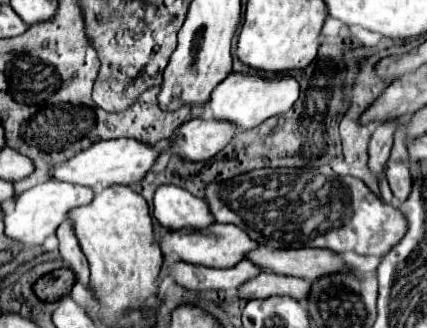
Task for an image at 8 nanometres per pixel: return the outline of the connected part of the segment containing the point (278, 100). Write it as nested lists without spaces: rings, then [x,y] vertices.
[[[230,73],[214,91],[210,97],[210,109],[216,121],[226,121],[238,129],[254,129],[260,123],[264,123],[268,117],[286,113],[298,99],[298,81],[294,77],[270,77],[260,79],[256,75],[242,75],[242,73]]]

